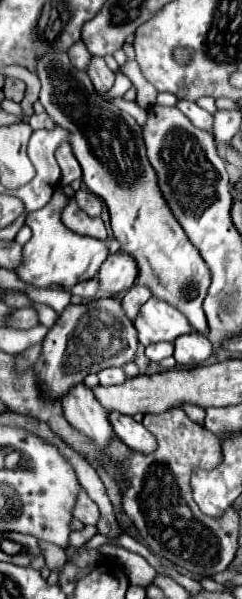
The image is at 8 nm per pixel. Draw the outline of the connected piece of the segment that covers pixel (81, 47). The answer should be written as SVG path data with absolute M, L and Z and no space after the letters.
M79 40L79 42L75 42L75 44L69 48L69 58L71 58L73 66L77 66L77 68L81 68L81 70L87 70L87 64L89 64L91 54L89 54L89 50L85 48L85 44Z

